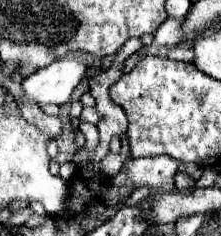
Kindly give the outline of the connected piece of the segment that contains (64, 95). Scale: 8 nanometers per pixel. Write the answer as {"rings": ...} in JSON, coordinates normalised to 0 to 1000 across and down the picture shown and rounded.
{"rings":[[[294,242],[240,258],[231,275],[158,301],[149,318],[113,326],[104,369],[104,428],[149,428],[176,453],[204,445],[285,445],[312,428],[330,377],[357,360],[394,267],[367,242]]]}

